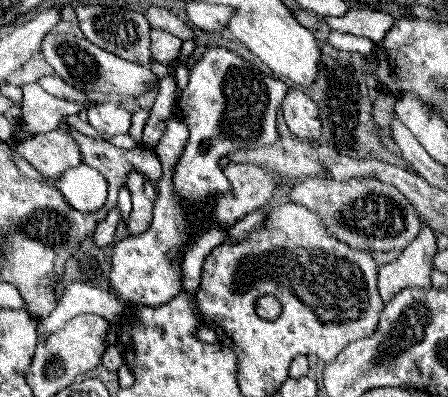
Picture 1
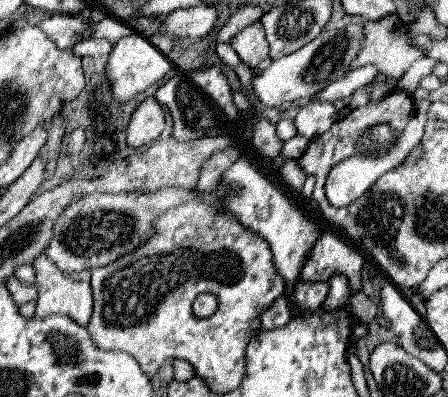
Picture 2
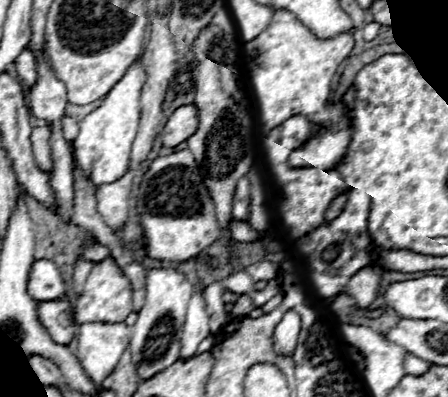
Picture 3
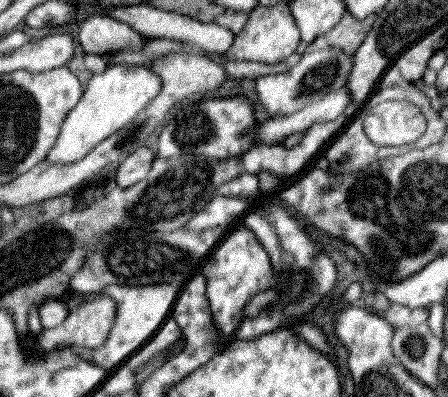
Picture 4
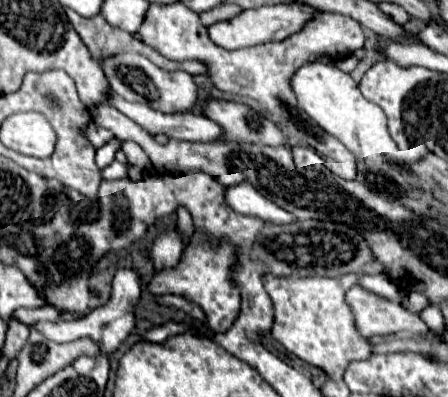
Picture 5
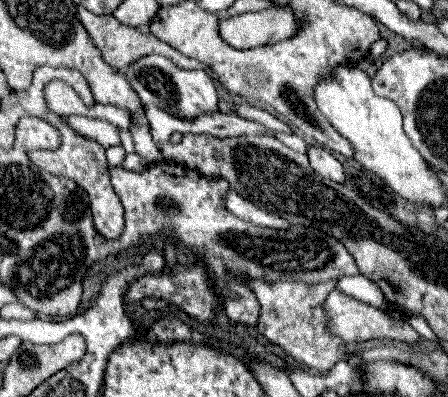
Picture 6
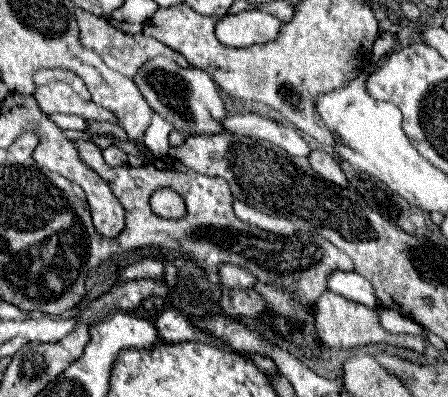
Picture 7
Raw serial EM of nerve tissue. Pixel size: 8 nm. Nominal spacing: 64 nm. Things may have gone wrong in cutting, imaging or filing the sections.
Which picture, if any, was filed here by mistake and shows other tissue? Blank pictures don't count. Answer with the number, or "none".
none

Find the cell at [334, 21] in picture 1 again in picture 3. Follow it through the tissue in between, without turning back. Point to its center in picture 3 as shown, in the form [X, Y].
[27, 71]

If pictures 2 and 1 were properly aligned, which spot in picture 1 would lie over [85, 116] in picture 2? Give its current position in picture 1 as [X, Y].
[359, 104]

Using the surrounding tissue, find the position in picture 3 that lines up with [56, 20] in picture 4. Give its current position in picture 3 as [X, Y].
[17, 107]

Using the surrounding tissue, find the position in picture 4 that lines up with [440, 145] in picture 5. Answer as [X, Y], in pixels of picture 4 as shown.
[27, 155]

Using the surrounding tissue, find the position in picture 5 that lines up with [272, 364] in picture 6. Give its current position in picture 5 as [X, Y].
[285, 361]

